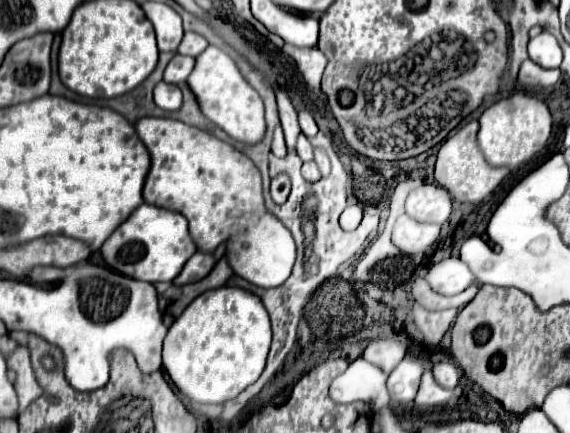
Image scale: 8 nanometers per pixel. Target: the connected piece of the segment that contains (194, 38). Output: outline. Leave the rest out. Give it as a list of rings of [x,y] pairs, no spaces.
[[[185,32],[185,38],[179,46],[179,54],[185,54],[185,56],[199,56],[205,48],[209,46],[209,42],[201,36],[201,34],[195,34],[195,32]]]

